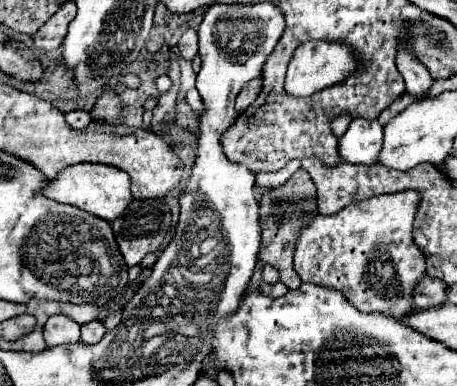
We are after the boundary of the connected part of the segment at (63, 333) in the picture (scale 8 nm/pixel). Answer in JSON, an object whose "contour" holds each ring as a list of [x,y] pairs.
{"contour":[[[52,315],[44,325],[44,341],[46,345],[58,347],[58,345],[70,345],[80,341],[80,325],[70,321],[66,315]]]}

